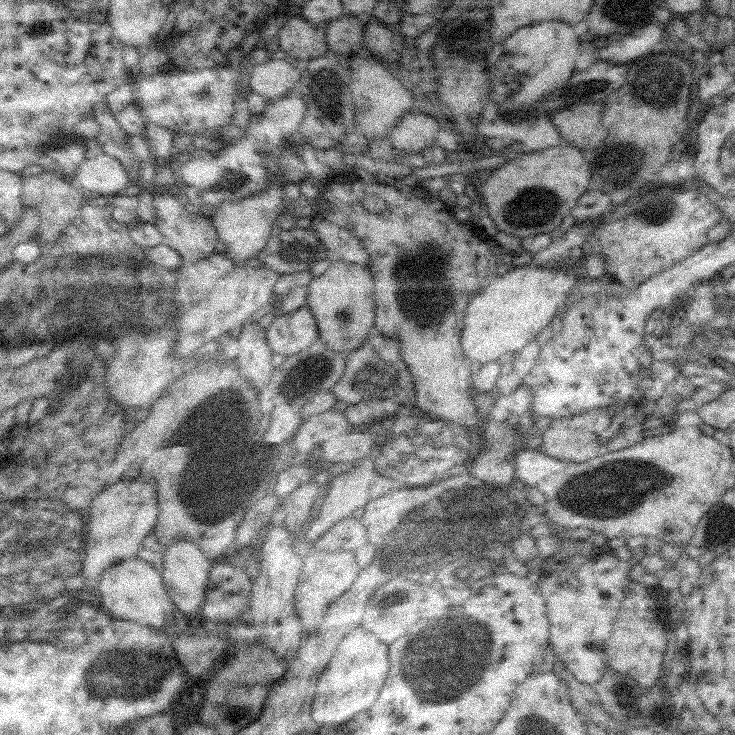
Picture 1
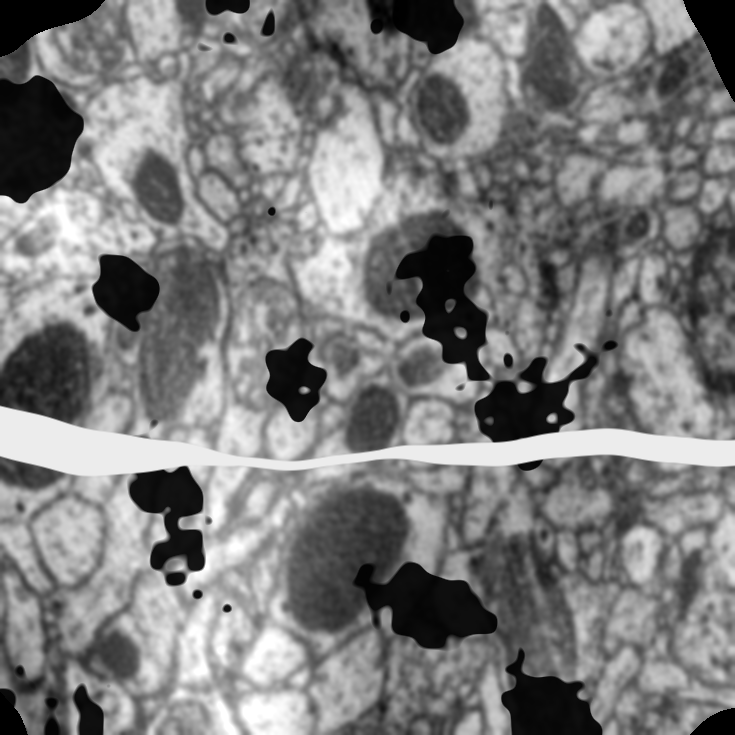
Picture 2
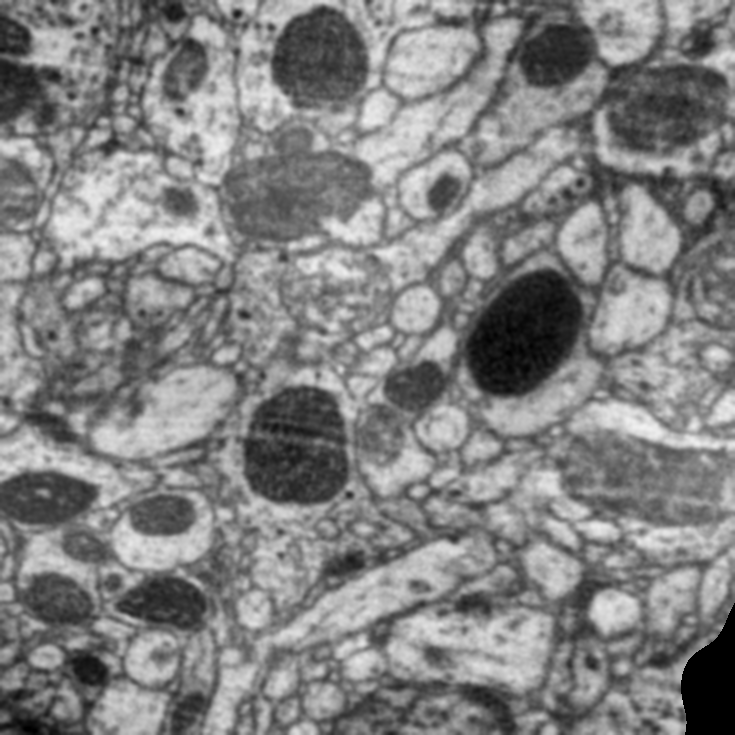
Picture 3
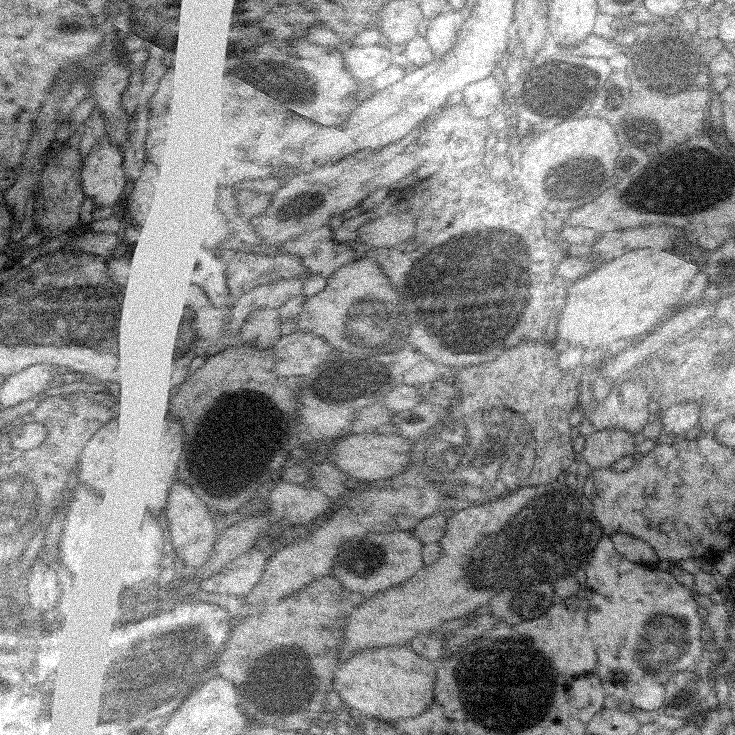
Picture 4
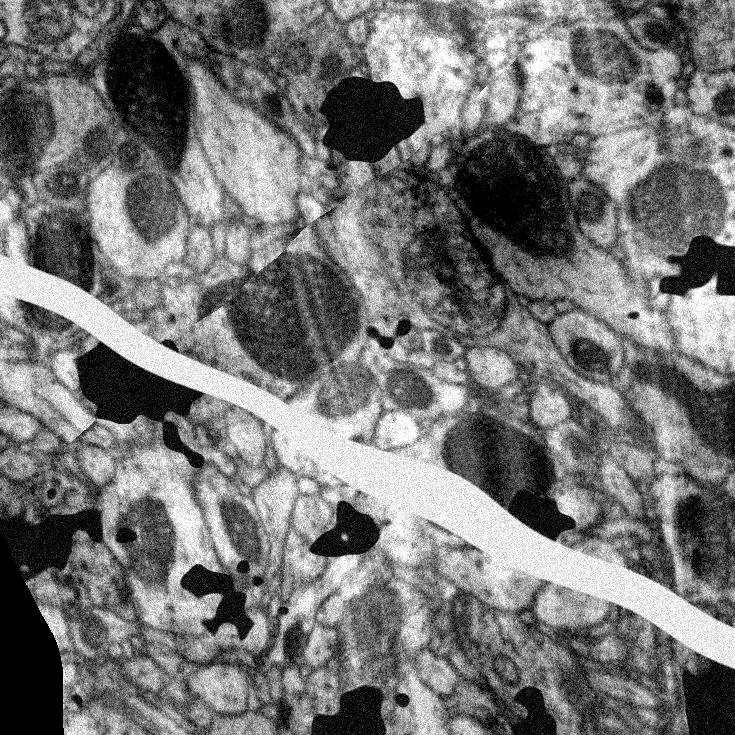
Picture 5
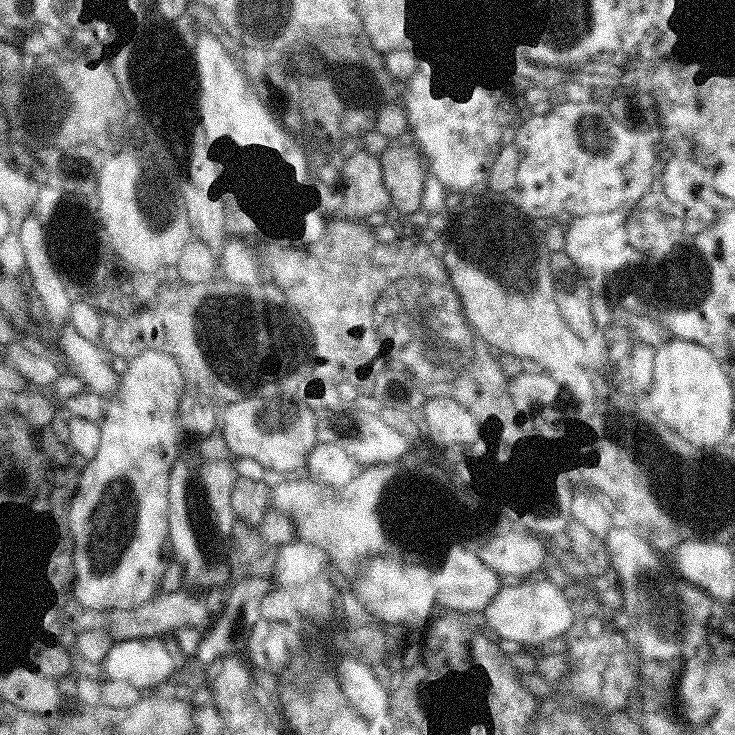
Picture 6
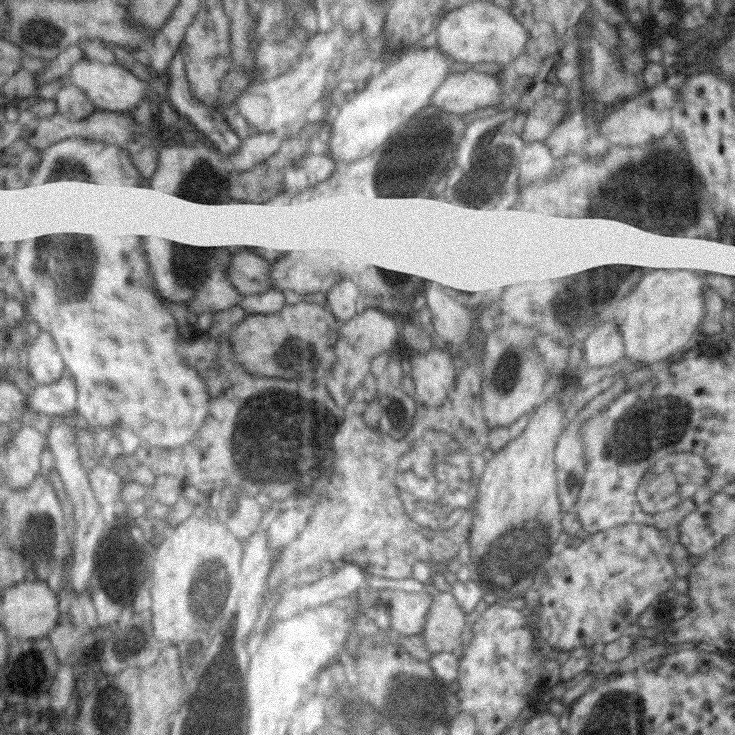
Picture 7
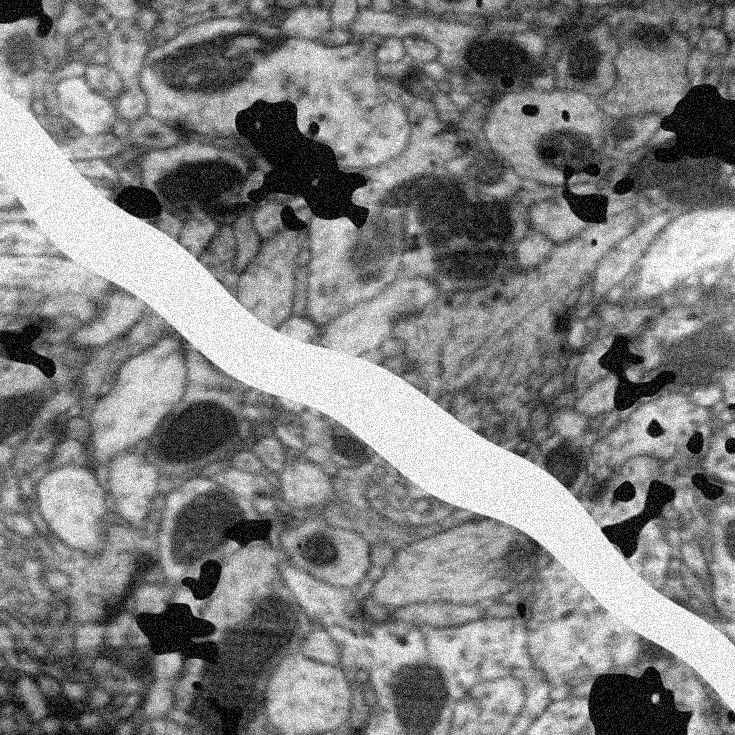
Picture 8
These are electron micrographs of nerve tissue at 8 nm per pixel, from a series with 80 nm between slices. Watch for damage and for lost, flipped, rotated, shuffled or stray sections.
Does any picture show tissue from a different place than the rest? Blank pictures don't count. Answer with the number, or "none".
none

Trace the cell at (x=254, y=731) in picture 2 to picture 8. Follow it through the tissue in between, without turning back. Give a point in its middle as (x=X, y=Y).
(x=70, y=500)

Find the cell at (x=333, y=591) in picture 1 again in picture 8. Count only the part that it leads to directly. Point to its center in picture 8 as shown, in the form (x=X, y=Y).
(x=329, y=553)

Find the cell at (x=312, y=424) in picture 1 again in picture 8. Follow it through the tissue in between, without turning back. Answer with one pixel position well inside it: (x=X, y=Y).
(x=307, y=484)

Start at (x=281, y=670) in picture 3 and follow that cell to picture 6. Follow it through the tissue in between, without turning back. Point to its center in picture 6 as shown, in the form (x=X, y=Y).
(x=37, y=369)

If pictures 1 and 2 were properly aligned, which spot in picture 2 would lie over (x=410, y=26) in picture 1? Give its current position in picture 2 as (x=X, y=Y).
(x=679, y=127)

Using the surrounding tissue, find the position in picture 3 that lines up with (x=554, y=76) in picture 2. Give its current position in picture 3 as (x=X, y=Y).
(x=171, y=601)

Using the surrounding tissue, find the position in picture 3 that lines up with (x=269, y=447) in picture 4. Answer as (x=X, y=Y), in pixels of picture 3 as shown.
(x=488, y=329)

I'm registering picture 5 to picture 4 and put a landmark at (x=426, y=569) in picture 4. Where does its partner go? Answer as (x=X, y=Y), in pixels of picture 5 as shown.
(x=584, y=306)

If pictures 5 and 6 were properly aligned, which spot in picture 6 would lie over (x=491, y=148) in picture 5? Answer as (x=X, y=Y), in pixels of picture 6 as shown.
(x=488, y=210)

